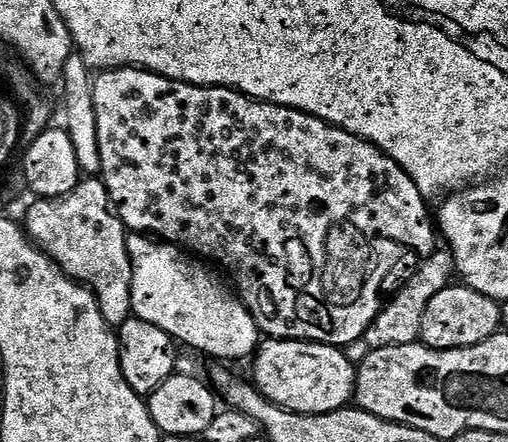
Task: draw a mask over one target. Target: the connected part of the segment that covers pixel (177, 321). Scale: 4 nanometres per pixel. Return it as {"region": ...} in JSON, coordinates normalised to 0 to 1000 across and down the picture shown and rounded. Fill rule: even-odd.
{"region":[[[287,529],[250,532],[248,554],[260,593],[262,713],[270,722],[315,738],[352,781],[368,778],[406,805],[423,805],[429,819],[502,803],[512,744],[500,715],[451,649],[445,654],[404,606],[396,586],[348,552],[313,548]]]}

